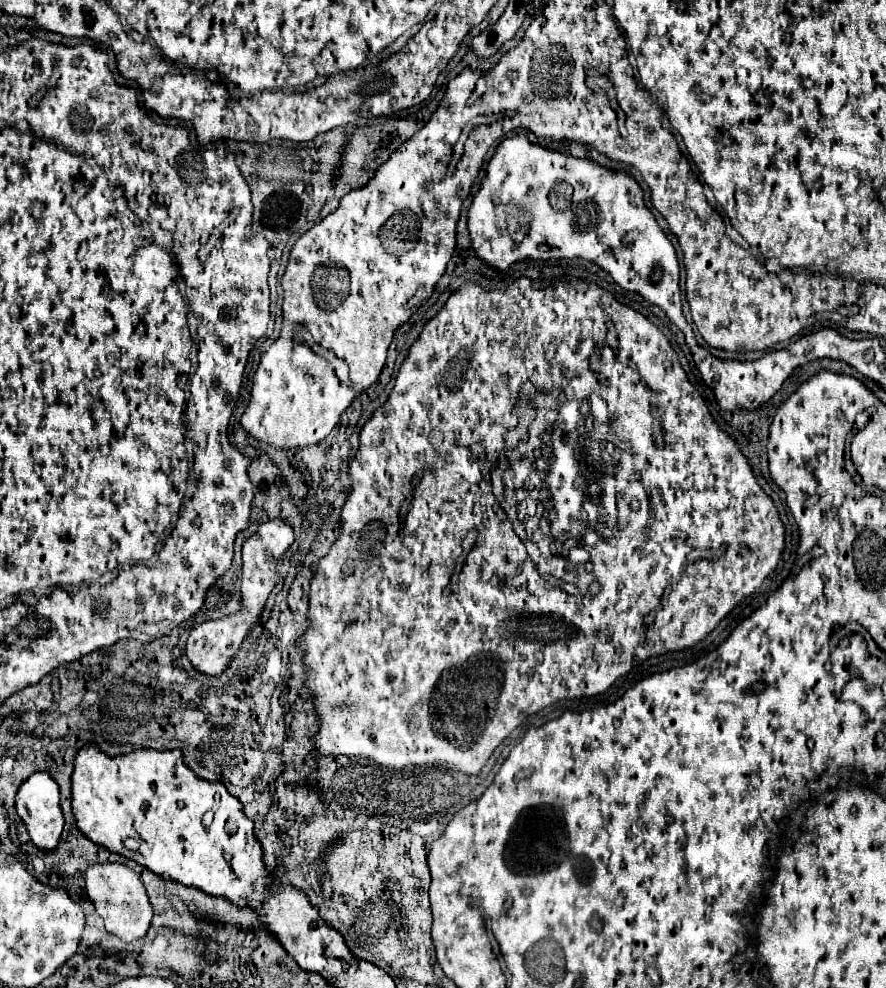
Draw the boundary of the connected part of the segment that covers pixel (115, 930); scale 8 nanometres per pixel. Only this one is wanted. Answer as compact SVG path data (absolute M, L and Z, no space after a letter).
M121 863L91 865L85 871L85 891L87 891L89 901L95 905L97 915L105 921L105 929L109 933L117 935L119 939L123 939L127 943L139 941L145 937L145 933L151 925L153 909L149 905L147 891L135 871L131 871L129 867L125 867Z

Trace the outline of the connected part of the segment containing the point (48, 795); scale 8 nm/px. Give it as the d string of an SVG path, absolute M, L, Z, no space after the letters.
M43 771L33 773L17 791L17 801L15 801L17 813L23 819L33 845L41 851L53 851L59 843L59 837L63 831L63 813L59 807L59 799L61 799L59 785Z

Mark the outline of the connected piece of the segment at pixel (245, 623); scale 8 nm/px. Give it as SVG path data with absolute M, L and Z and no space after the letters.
M277 517L277 519L271 519L271 521L263 523L257 529L257 533L251 535L243 543L243 549L241 549L243 551L241 609L235 615L227 615L227 617L221 617L221 619L199 623L189 633L189 639L187 639L187 645L185 645L185 655L199 673L219 677L231 665L231 661L237 657L243 641L247 639L251 629L257 625L269 593L277 585L277 563L283 557L283 553L293 545L293 541L295 541L293 527L285 519Z

